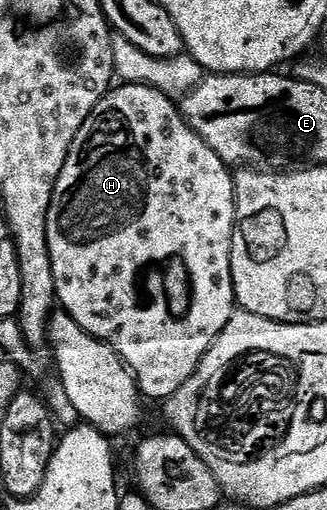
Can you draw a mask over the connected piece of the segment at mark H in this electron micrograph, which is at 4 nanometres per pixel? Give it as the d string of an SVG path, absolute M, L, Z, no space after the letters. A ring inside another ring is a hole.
M123 83L100 99L99 104L89 113L85 125L77 133L69 153L65 157L65 165L61 169L61 177L55 182L55 192L47 210L47 240L49 241L49 257L53 261L53 281L55 282L55 298L58 306L81 325L81 329L88 331L93 338L102 339L116 351L123 362L131 369L140 392L151 399L166 401L181 389L189 377L197 369L197 365L205 357L205 353L215 343L215 338L229 325L237 310L235 301L235 286L231 277L231 242L235 228L235 177L232 168L205 145L205 141L183 119L182 110L177 106L176 100L152 87L137 85L136 83ZM179 255L185 257L185 265L193 271L195 279L195 305L193 313L175 313L171 299L165 269L177 269Z

